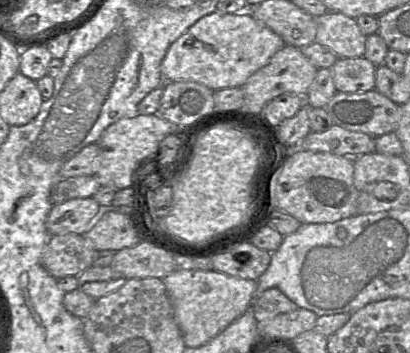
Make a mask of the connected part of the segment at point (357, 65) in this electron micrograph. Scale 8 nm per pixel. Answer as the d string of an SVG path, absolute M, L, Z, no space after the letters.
M362 56L338 58L330 70L338 92L363 93L375 89L376 68Z

